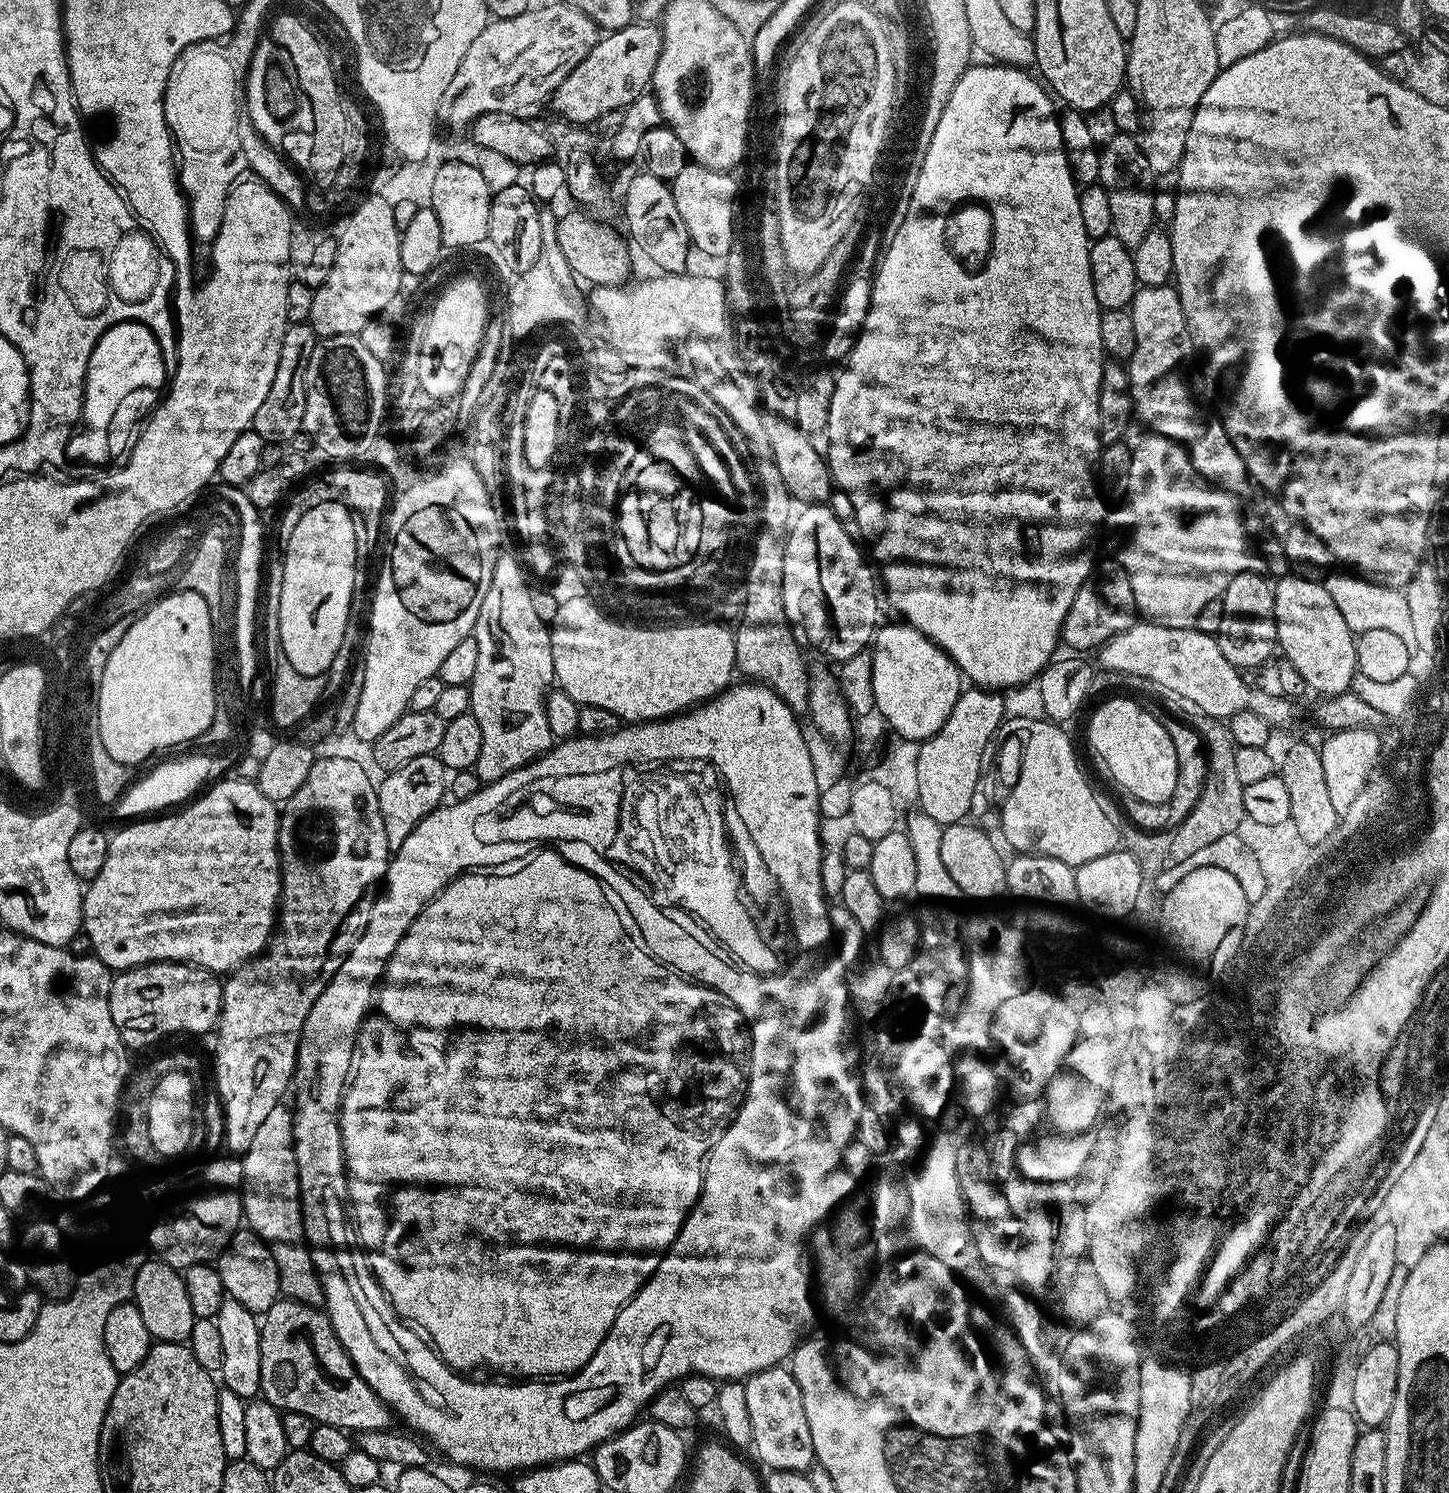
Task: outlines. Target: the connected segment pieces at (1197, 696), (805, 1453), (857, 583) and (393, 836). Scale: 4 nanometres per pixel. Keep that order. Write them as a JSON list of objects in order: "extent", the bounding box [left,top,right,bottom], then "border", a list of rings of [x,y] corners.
[{"extent":[1098,622,1292,722],"border":[[[1137,622],[1122,634],[1101,644],[1098,649],[1100,668],[1106,672],[1120,672],[1125,678],[1146,678],[1149,685],[1157,684],[1184,700],[1189,700],[1197,712],[1217,716],[1227,721],[1228,717],[1249,708],[1261,718],[1281,716],[1285,722],[1292,720],[1291,699],[1283,695],[1271,696],[1268,692],[1252,692],[1243,680],[1241,669],[1233,666],[1222,654],[1216,636],[1200,632],[1197,628],[1171,628],[1151,622]]]},{"extent":[743,1366,816,1473],"border":[[[777,1366],[775,1368],[767,1368],[758,1374],[748,1377],[743,1381],[744,1389],[746,1390],[746,1406],[750,1410],[750,1430],[752,1431],[752,1442],[750,1445],[751,1451],[756,1451],[756,1456],[765,1464],[765,1469],[768,1470],[790,1470],[791,1472],[807,1473],[808,1468],[812,1463],[816,1462],[814,1454],[814,1442],[810,1438],[810,1422],[806,1422],[806,1410],[802,1406],[802,1390],[798,1390],[798,1382],[794,1379],[791,1371],[787,1367]]]},{"extent":[782,503,881,662],"border":[[[809,503],[800,509],[786,532],[784,553],[787,569],[783,573],[782,602],[786,606],[789,624],[803,637],[806,644],[808,639],[809,646],[825,652],[829,661],[842,662],[846,658],[854,658],[854,654],[865,651],[873,643],[874,633],[881,623],[880,600],[876,597],[878,576],[877,573],[876,576],[872,573],[873,565],[866,556],[864,561],[864,556],[856,545],[857,541],[840,525],[840,520],[831,508],[823,503]]]},{"extent":[376,756,446,850],"border":[[[422,756],[395,768],[383,778],[384,781],[379,781],[376,797],[382,810],[382,822],[386,826],[386,842],[389,849],[395,850],[406,842],[410,830],[418,826],[423,816],[441,807],[445,799],[443,796],[446,796],[446,769],[439,756]]]}]

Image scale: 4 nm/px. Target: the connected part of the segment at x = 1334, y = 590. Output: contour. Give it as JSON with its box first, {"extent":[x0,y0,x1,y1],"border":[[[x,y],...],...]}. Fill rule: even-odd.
{"extent":[1323,573,1419,654],"border":[[[1329,573],[1323,581],[1323,586],[1330,594],[1332,604],[1338,607],[1345,619],[1348,627],[1355,635],[1360,635],[1369,630],[1389,630],[1393,631],[1398,638],[1402,639],[1408,653],[1412,654],[1419,648],[1413,623],[1411,623],[1411,613],[1408,607],[1408,600],[1401,589],[1394,589],[1384,586],[1382,582],[1377,582],[1367,577],[1353,574],[1332,574]]]}

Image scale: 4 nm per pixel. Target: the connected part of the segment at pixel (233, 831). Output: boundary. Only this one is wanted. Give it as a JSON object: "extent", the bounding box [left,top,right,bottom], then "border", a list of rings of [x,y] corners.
{"extent":[82,779,281,974],"border":[[[231,779],[214,785],[201,800],[193,799],[187,806],[181,807],[171,814],[160,814],[155,818],[144,818],[139,822],[133,822],[130,830],[123,831],[115,840],[108,842],[106,862],[102,862],[102,870],[98,870],[98,874],[87,885],[84,893],[84,922],[82,925],[82,930],[90,938],[92,952],[96,959],[102,961],[108,969],[123,970],[139,968],[141,964],[171,962],[197,964],[207,972],[228,974],[239,968],[241,964],[246,964],[260,955],[268,947],[268,941],[272,939],[274,929],[278,924],[278,905],[280,903],[280,849],[276,847],[276,843],[280,833],[281,809],[278,807],[277,801],[272,800],[256,785],[255,780]]]}

